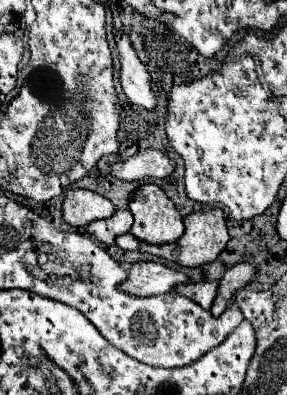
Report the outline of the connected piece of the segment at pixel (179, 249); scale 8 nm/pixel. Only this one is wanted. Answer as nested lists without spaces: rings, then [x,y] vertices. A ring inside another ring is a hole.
[[[212,208],[212,210],[206,210],[206,212],[192,212],[190,216],[184,218],[184,226],[186,226],[186,232],[182,234],[180,240],[172,242],[172,244],[164,244],[164,246],[156,246],[156,244],[148,244],[148,242],[140,242],[138,238],[134,238],[130,232],[128,234],[122,234],[116,238],[116,246],[120,246],[122,250],[140,250],[140,252],[148,252],[148,254],[154,254],[158,258],[164,258],[164,260],[170,260],[170,262],[176,262],[180,266],[202,266],[202,264],[210,264],[218,258],[218,254],[226,248],[230,236],[228,236],[228,230],[226,230],[226,220],[224,220],[224,212],[222,208]]]

